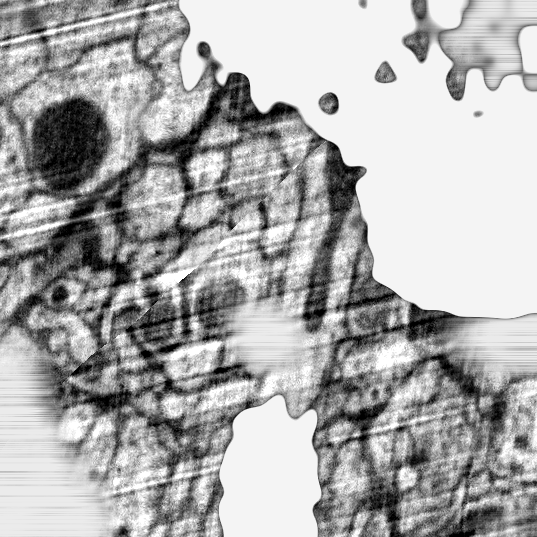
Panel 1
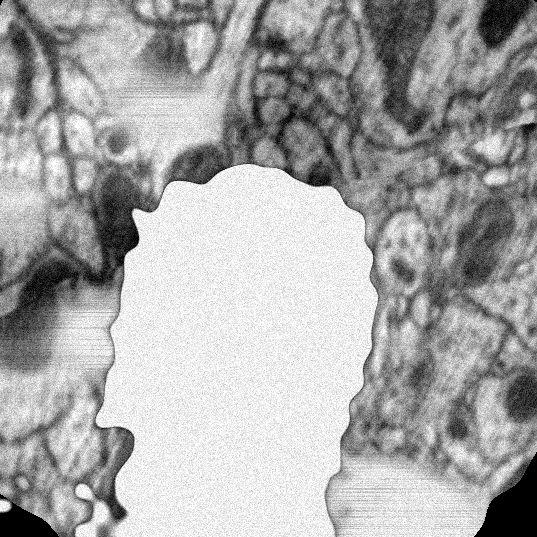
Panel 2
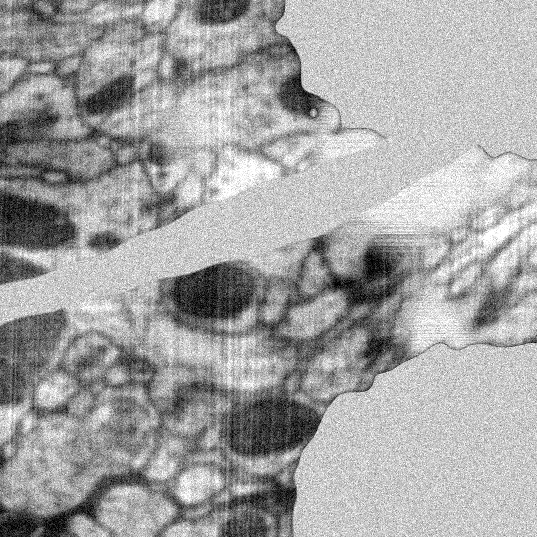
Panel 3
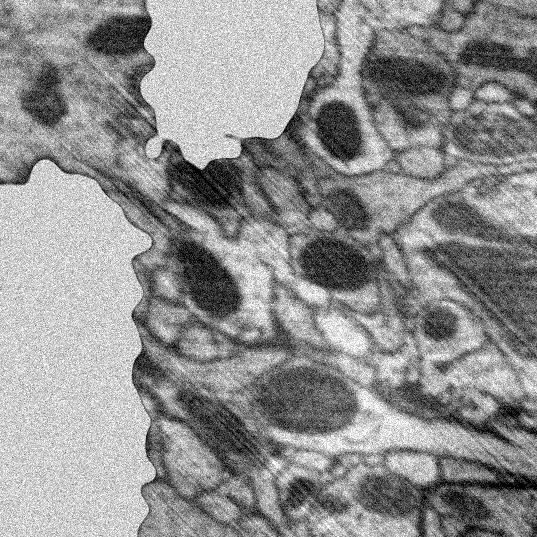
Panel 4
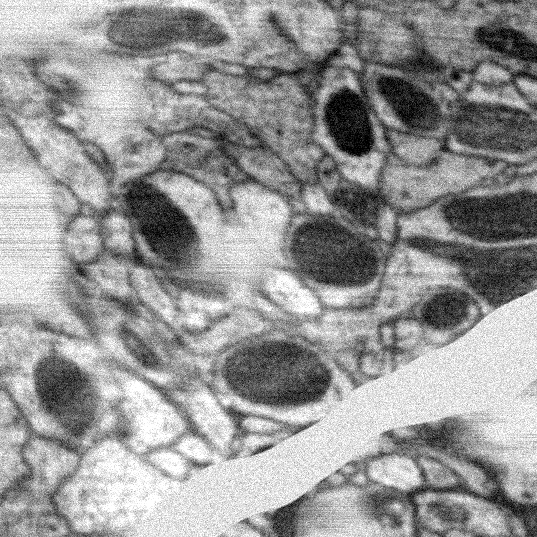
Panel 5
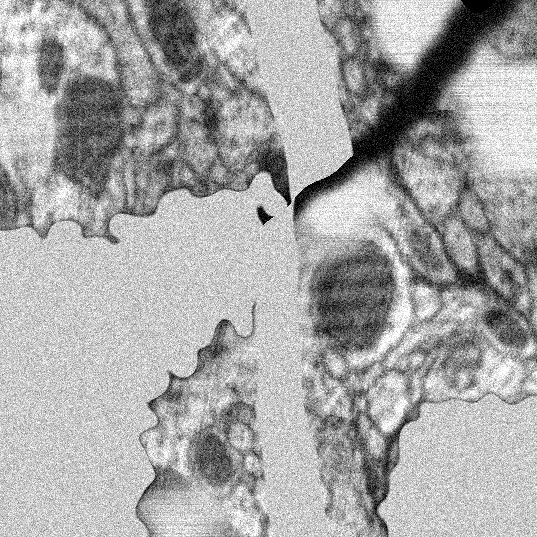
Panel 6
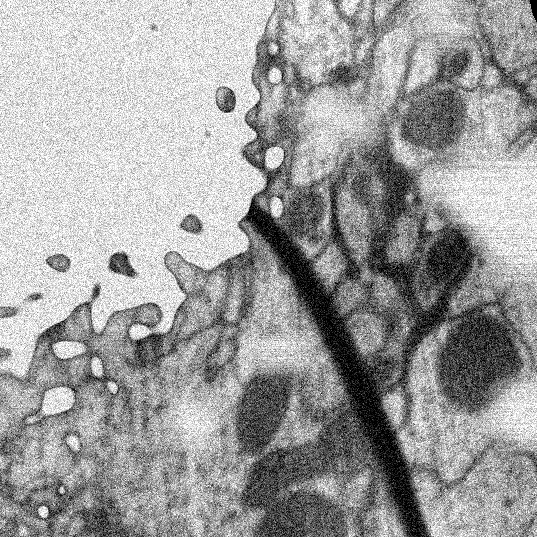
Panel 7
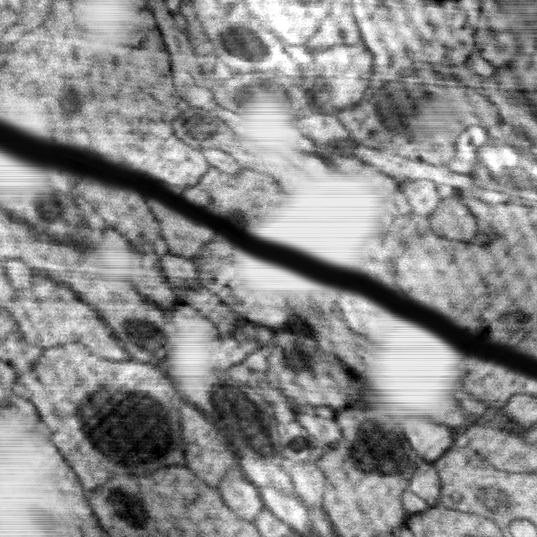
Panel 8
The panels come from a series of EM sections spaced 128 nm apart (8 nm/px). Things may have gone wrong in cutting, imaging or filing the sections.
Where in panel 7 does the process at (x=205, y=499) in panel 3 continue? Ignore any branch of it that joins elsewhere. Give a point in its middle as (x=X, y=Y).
(x=423, y=67)

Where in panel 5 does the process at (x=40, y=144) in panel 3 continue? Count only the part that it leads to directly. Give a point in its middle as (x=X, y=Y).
(x=408, y=190)

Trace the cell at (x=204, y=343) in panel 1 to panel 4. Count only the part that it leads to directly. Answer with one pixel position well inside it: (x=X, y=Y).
(x=343, y=333)

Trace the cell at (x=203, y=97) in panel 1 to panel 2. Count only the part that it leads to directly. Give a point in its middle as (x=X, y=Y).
(x=75, y=439)

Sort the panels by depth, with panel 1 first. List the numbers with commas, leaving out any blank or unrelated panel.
1, 7, 8, 2, 4, 5, 6, 3

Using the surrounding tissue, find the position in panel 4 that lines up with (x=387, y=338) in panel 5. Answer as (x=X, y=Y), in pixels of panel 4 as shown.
(x=420, y=373)

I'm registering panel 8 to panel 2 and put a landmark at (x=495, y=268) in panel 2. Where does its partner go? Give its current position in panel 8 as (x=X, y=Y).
(x=397, y=84)

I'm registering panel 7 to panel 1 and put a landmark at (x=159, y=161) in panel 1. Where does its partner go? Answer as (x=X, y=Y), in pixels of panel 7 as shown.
(x=382, y=366)

